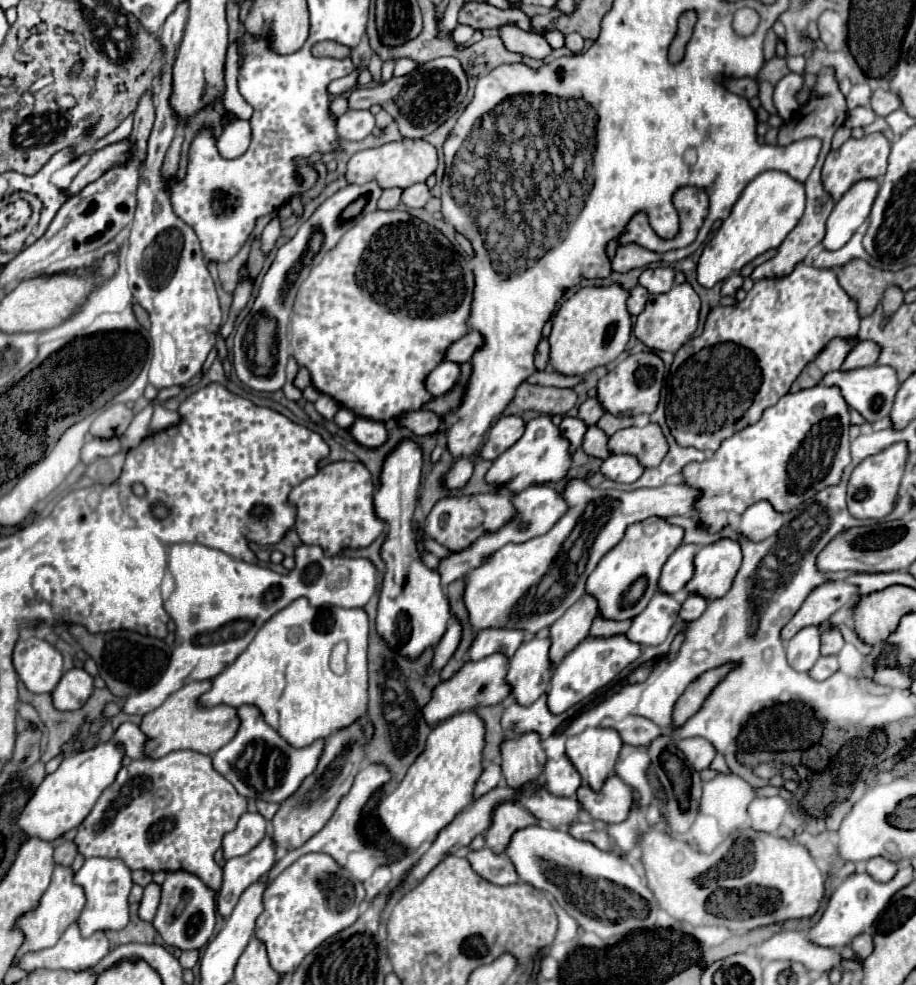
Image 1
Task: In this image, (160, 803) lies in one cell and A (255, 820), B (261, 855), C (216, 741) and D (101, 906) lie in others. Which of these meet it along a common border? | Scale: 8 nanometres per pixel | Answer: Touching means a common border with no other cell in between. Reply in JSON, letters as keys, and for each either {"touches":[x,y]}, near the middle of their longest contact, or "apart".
{"A":{"touches":[233,828]},"B":{"touches":[221,880]},"C":{"touches":[179,750]},"D":{"touches":[112,859]}}

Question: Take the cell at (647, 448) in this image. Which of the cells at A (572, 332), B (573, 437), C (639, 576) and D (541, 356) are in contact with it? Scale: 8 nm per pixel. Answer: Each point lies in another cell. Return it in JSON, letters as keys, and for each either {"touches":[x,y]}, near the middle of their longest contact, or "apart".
{"A":"apart","B":"apart","C":"apart","D":"apart"}

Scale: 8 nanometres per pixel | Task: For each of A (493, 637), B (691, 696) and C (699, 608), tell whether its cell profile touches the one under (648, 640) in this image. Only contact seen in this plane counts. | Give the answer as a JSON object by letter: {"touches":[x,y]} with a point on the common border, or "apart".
{"A":"apart","B":"apart","C":{"touches":[680,609]}}

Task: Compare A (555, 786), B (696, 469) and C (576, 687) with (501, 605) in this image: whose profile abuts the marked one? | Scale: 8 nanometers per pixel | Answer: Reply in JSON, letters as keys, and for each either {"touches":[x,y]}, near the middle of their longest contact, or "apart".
{"A":"apart","B":{"touches":[692,488]},"C":"apart"}

